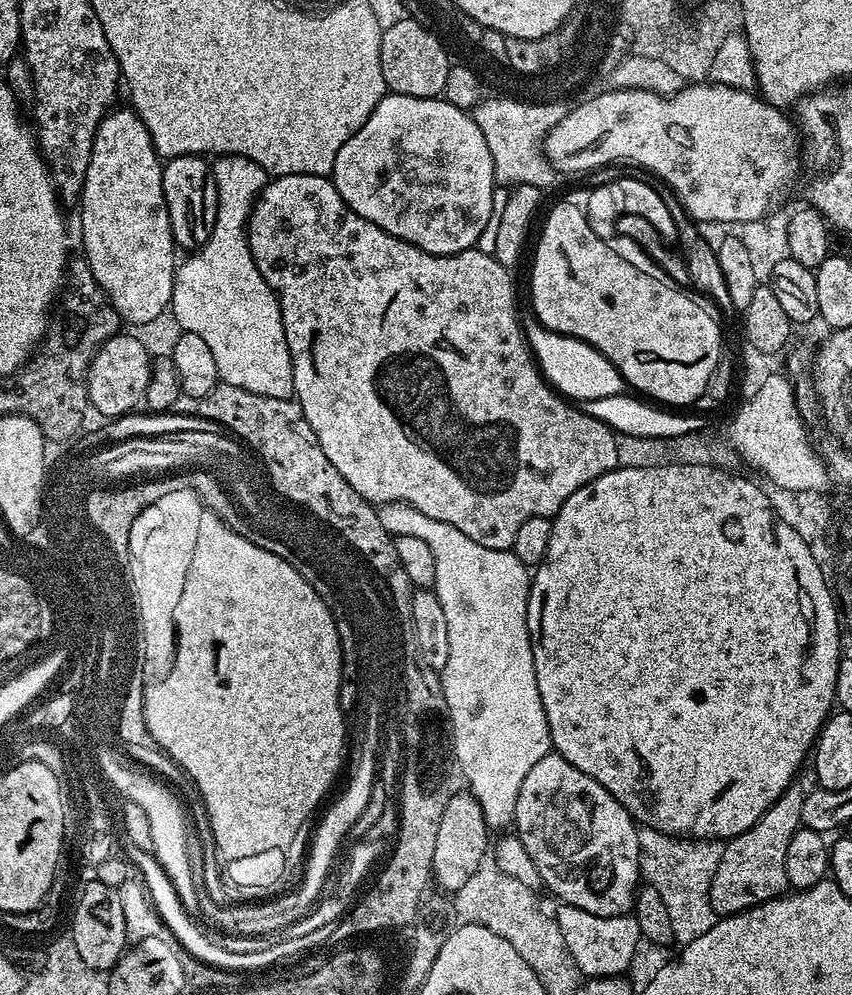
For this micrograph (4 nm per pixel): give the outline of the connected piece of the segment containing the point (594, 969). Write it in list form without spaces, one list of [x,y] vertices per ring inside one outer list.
[[[563,902],[555,906],[558,930],[562,930],[562,938],[566,938],[566,950],[570,950],[570,958],[574,958],[581,977],[624,976],[627,973],[632,959],[637,959],[636,947],[642,939],[635,915],[599,916]]]

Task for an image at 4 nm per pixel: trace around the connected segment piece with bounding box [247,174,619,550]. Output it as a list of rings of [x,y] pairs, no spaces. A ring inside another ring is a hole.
[[[290,174],[289,176],[277,176],[269,179],[268,185],[260,191],[260,195],[256,197],[255,202],[252,204],[252,213],[248,219],[247,230],[250,254],[258,266],[258,274],[262,274],[262,278],[266,278],[270,290],[276,292],[282,310],[282,326],[286,330],[286,346],[290,350],[290,358],[292,359],[292,391],[294,399],[302,406],[302,410],[306,414],[306,422],[310,422],[322,450],[326,450],[326,458],[330,458],[330,462],[334,462],[338,474],[342,474],[342,478],[346,478],[346,482],[350,482],[350,486],[354,486],[354,490],[358,490],[358,494],[362,494],[362,498],[366,498],[370,503],[377,506],[397,502],[409,504],[418,510],[422,510],[422,514],[427,514],[430,518],[438,518],[438,522],[446,522],[450,526],[462,530],[462,534],[466,534],[466,538],[474,538],[474,542],[478,542],[478,546],[486,546],[490,550],[508,550],[511,549],[514,538],[518,534],[518,529],[522,527],[522,522],[526,522],[526,518],[555,517],[558,509],[566,502],[566,498],[570,498],[570,494],[574,494],[574,490],[582,490],[582,486],[593,484],[602,474],[613,472],[618,467],[617,433],[608,428],[603,422],[584,412],[583,407],[569,402],[544,379],[533,357],[532,350],[528,347],[518,316],[516,320],[516,288],[512,285],[513,273],[509,269],[503,268],[496,260],[495,255],[480,253],[475,246],[467,248],[465,252],[456,252],[453,256],[439,256],[433,252],[422,250],[407,240],[382,230],[374,222],[359,216],[338,194],[335,184],[332,183],[328,176],[311,176],[310,174]]]

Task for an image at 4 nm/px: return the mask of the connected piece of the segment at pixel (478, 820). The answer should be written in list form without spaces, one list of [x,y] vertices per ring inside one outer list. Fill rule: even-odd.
[[[467,790],[453,791],[446,802],[446,810],[442,810],[442,822],[438,825],[438,842],[434,845],[434,862],[432,863],[432,880],[440,883],[445,893],[455,894],[474,870],[484,863],[490,852],[490,829],[482,814],[482,806]]]

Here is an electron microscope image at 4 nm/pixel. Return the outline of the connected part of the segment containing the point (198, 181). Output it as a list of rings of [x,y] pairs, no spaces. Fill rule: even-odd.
[[[203,155],[173,156],[163,165],[162,190],[170,218],[170,230],[177,249],[195,250],[210,238],[216,225],[218,194],[212,165]]]

